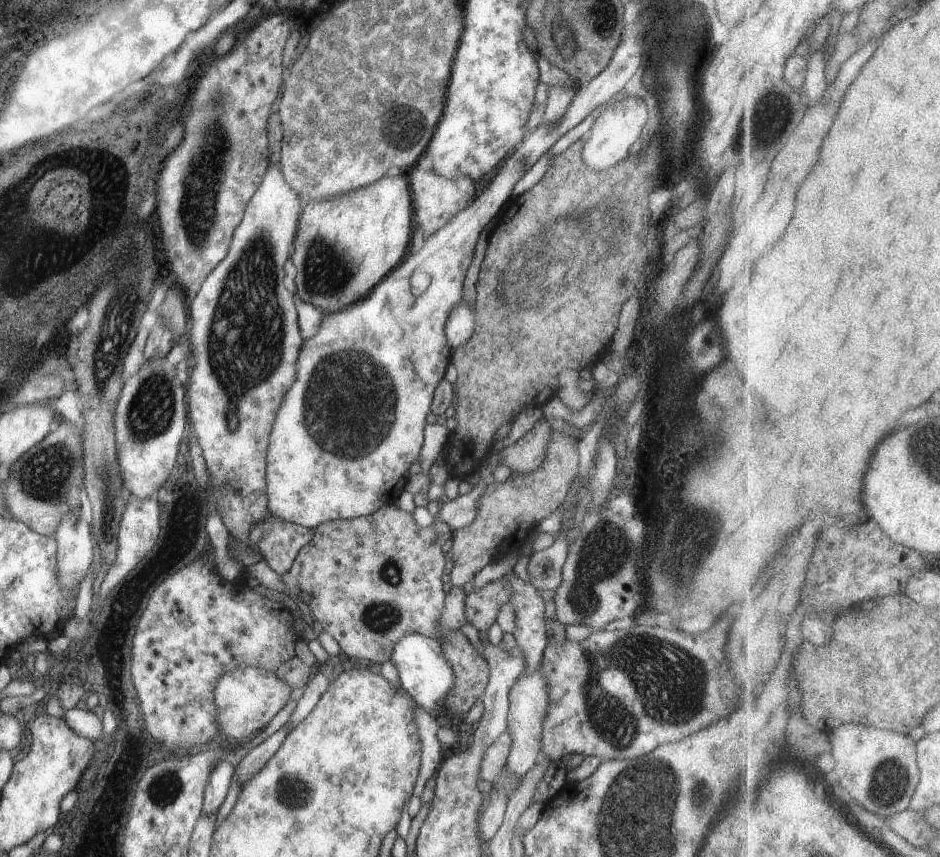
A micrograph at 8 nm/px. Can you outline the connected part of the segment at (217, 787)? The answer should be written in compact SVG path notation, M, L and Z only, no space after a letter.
M226 760L221 761L210 774L205 794L203 795L203 808L201 814L204 817L216 815L224 803L235 775L235 768Z

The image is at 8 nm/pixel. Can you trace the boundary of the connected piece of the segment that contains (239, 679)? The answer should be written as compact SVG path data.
M237 667L229 674L222 675L215 689L216 716L222 738L232 738L239 743L250 740L284 708L289 702L291 691L275 673L259 667Z

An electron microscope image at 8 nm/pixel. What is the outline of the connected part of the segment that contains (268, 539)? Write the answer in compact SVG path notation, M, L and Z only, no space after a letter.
M274 516L263 523L266 527L265 535L257 544L263 555L263 560L279 575L287 574L301 548L312 540L315 529L282 522Z

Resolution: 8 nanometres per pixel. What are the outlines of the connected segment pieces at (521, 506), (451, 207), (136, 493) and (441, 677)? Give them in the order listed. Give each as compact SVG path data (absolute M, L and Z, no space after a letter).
M552 429L540 466L526 474L514 473L505 482L491 480L477 500L477 515L465 527L453 532L454 568L451 585L470 587L476 575L488 564L502 560L508 552L523 545L522 536L530 535L540 520L552 514L565 500L571 482L578 475L578 438Z
M420 163L413 168L406 170L412 179L410 180L411 199L413 206L414 224L422 230L422 234L425 239L432 236L439 228L442 228L445 224L448 224L452 218L456 216L460 211L463 211L470 203L476 198L474 192L474 181L469 176L459 176L453 179L444 178L434 171L430 170L424 163Z
M163 354L156 357L147 358L148 367L140 370L136 375L130 377L126 384L121 388L120 396L117 400L114 413L115 441L117 450L117 463L119 464L121 479L123 485L131 492L132 496L139 499L149 499L156 496L166 480L172 474L172 468L176 466L178 460L178 450L184 432L186 432L186 416L189 416L186 410L186 394L184 385L181 385L176 378L177 372L170 364L166 364Z
M411 633L396 644L390 660L396 666L401 688L413 699L413 702L430 717L439 718L443 715L445 699L454 687L455 677L444 657L441 643L437 639Z

